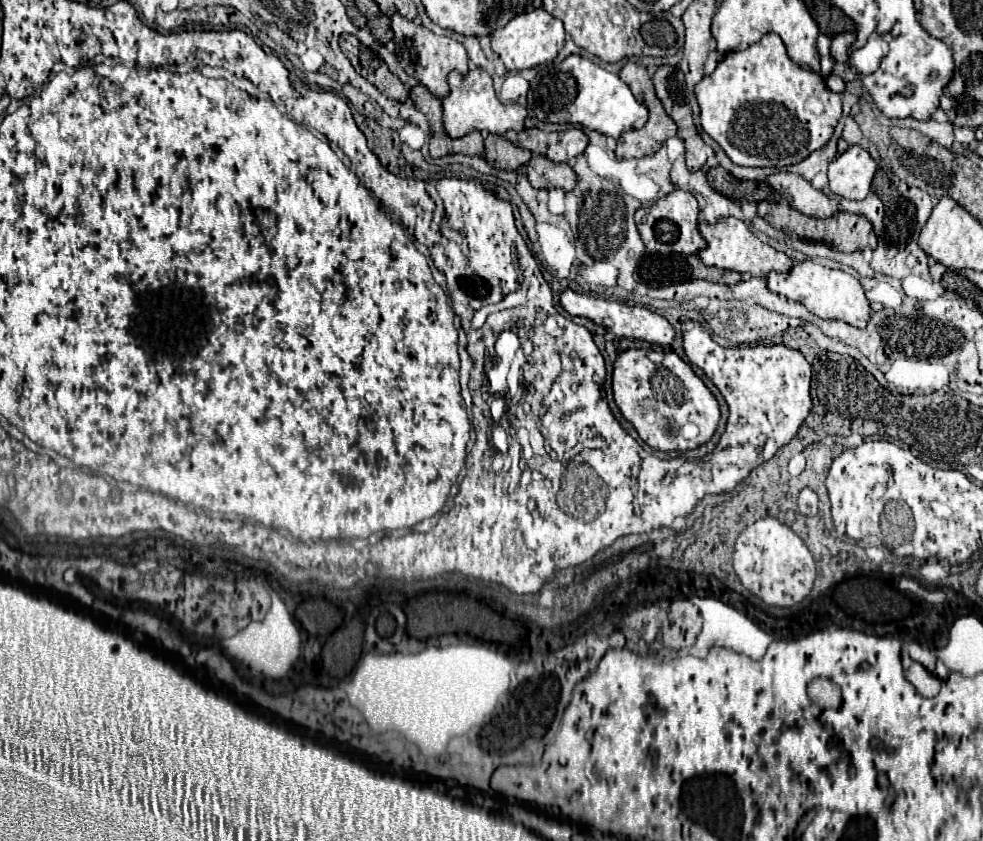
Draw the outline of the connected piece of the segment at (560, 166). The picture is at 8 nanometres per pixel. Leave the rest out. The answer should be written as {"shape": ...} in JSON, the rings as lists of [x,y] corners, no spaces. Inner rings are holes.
{"shape":[[[536,155],[528,163],[528,179],[536,189],[552,189],[560,187],[564,191],[572,191],[578,183],[574,169],[568,163],[554,163],[544,155]]]}

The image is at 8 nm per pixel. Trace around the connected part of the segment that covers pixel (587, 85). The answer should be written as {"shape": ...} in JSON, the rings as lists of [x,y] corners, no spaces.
{"shape":[[[580,55],[566,57],[558,67],[540,69],[530,83],[528,107],[534,109],[540,121],[580,125],[614,139],[624,131],[640,129],[648,121],[648,109],[636,101],[630,87],[616,73],[602,69]]]}

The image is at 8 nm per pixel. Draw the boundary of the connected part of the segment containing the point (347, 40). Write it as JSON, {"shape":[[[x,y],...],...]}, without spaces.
{"shape":[[[346,35],[344,39],[342,39],[342,53],[350,59],[350,63],[354,65],[354,69],[362,75],[364,73],[364,69],[362,69],[362,65],[360,65],[360,59],[358,59],[358,53],[360,53],[360,41],[354,37],[354,35]]]}

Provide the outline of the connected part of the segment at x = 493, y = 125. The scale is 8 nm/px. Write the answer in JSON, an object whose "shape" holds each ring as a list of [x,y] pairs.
{"shape":[[[472,69],[468,75],[460,75],[456,71],[450,73],[450,95],[442,99],[444,105],[444,127],[450,137],[464,137],[470,131],[480,131],[480,133],[496,133],[496,135],[506,135],[506,131],[522,131],[524,129],[524,119],[528,117],[526,107],[522,105],[504,105],[498,101],[492,77],[484,69]]]}

